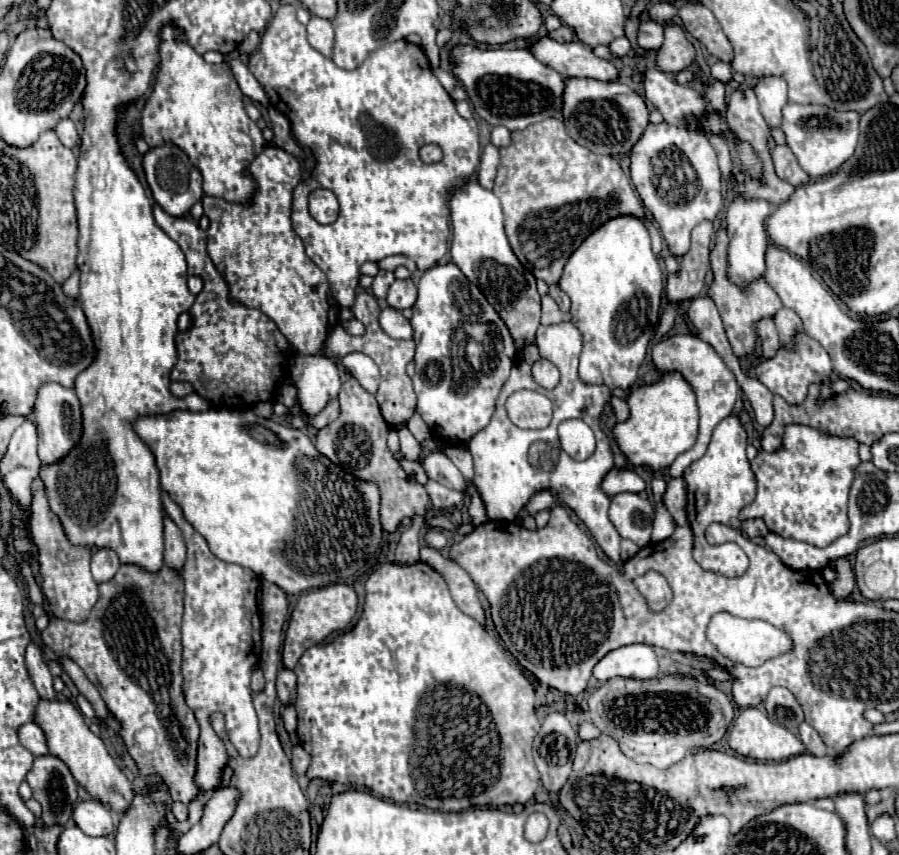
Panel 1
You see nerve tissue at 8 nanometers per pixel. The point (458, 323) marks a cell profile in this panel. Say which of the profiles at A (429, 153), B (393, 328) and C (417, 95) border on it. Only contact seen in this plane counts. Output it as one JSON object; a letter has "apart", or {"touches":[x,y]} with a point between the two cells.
{"A":"apart","B":{"touches":[412,329]},"C":{"touches":[432,266]}}

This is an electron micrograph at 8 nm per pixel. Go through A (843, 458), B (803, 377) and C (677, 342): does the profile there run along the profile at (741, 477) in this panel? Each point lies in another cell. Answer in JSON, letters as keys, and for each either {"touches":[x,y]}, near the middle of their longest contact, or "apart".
{"A":{"touches":[752,501]},"B":"apart","C":{"touches":[708,442]}}

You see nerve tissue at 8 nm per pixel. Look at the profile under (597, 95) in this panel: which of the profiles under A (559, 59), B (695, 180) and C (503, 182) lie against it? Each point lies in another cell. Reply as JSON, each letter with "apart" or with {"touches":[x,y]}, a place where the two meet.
{"A":{"touches":[592,78]},"B":{"touches":[639,139]},"C":{"touches":[583,145]}}

